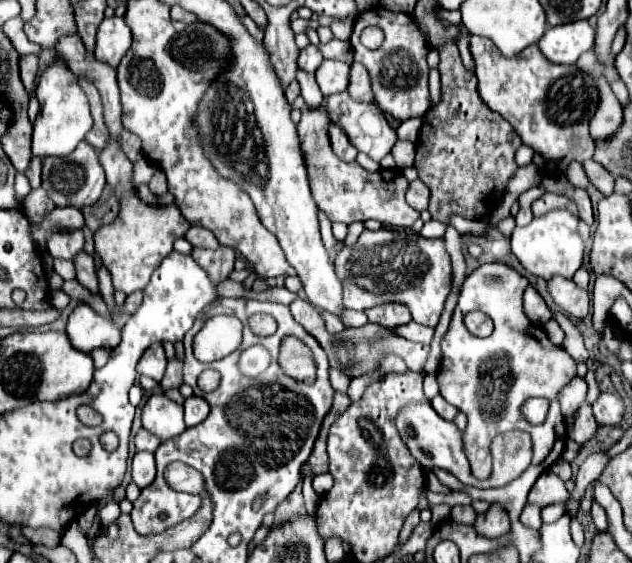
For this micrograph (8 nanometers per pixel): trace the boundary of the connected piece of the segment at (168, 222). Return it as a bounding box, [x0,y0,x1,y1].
[94,192,190,294]

